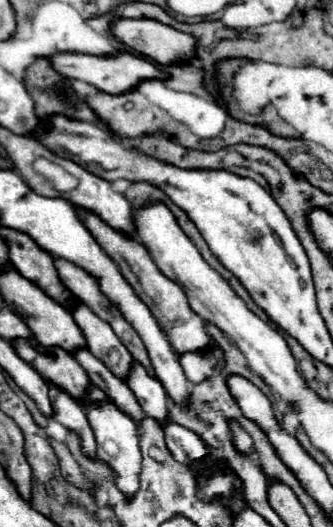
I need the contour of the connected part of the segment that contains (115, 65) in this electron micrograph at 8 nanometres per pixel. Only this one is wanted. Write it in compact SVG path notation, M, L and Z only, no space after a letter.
M59 52L59 56L49 56L51 68L55 72L83 80L87 84L93 84L97 90L107 92L107 94L121 94L127 90L133 90L141 80L153 80L153 78L167 78L163 70L159 70L153 62L139 58L131 52L115 52L115 56L91 56L91 54L81 54L81 52Z

